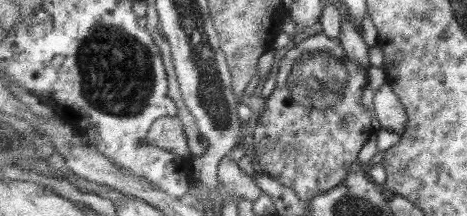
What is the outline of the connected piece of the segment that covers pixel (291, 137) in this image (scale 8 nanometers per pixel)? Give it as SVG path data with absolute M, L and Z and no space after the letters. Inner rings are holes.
M324 32L310 36L288 50L278 71L277 83L266 101L266 110L258 117L255 127L255 154L266 175L291 187L301 198L314 199L346 179L352 168L358 165L360 147L374 132L372 117L362 103L364 89L368 87L368 72L348 57L342 40L333 40ZM289 145L301 149L296 159L289 152Z

